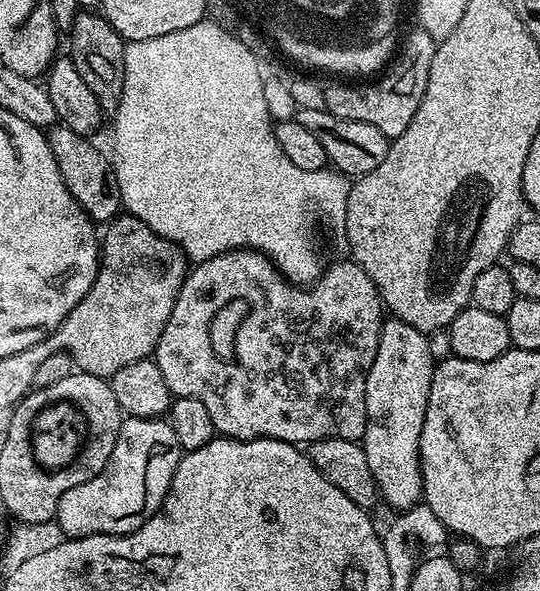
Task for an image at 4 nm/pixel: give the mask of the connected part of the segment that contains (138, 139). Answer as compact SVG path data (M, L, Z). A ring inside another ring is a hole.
M203 21L196 25L188 25L188 29L176 29L176 33L164 33L164 37L152 37L144 41L136 41L135 43L127 42L126 52L124 53L124 93L120 97L120 105L118 110L113 112L114 119L114 159L112 155L112 183L122 198L122 205L127 215L135 215L140 221L144 221L144 225L148 225L148 229L152 229L160 237L164 237L168 241L172 241L177 247L182 248L182 252L186 254L187 260L194 263L203 263L212 257L216 257L225 251L236 251L239 249L253 249L260 252L262 255L267 255L274 266L281 271L283 277L290 280L295 285L312 285L322 275L324 270L324 262L318 256L318 251L314 248L314 214L317 213L320 218L326 223L331 223L332 226L341 228L346 222L346 202L348 201L348 193L350 192L352 183L347 176L339 173L334 169L324 171L305 171L304 169L296 169L296 165L292 165L292 161L288 161L288 157L284 157L284 149L280 149L280 145L276 145L276 137L274 136L274 123L272 122L268 106L265 105L264 89L262 88L262 80L264 71L258 68L260 63L259 56L245 47L232 32L227 35L220 34L221 25L213 21Z

